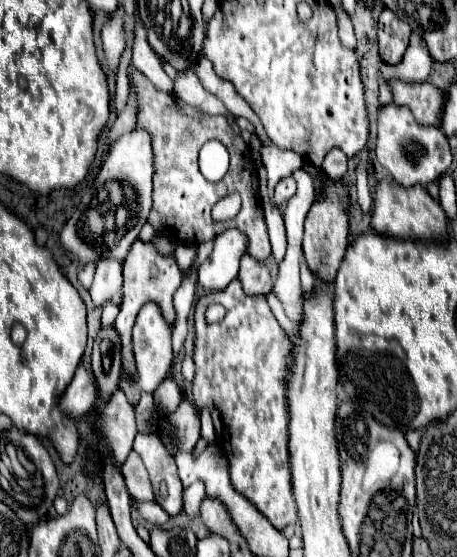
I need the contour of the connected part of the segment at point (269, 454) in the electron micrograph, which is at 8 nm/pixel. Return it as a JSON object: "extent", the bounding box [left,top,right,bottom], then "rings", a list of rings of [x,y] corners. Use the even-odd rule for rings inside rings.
{"extent":[195,279,297,531],"rings":[[[237,279],[227,289],[203,295],[197,301],[195,329],[195,405],[199,409],[207,407],[213,415],[217,443],[229,461],[233,489],[251,501],[275,529],[283,531],[287,525],[297,523],[287,451],[287,375],[293,365],[295,343],[277,323],[265,295],[247,295]],[[211,303],[221,303],[227,315],[223,321],[209,325],[205,311]]]}

